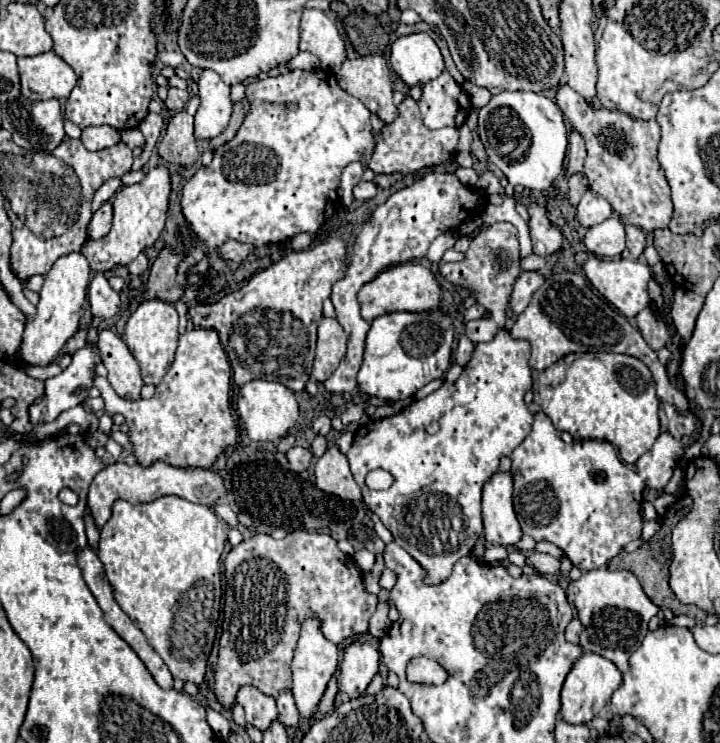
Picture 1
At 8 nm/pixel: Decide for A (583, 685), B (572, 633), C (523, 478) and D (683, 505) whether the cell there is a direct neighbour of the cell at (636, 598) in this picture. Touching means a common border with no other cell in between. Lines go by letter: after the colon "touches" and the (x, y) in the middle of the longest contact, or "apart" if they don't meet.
A: touches (605, 657)
B: touches (581, 630)
C: touches (594, 569)
D: touches (639, 583)

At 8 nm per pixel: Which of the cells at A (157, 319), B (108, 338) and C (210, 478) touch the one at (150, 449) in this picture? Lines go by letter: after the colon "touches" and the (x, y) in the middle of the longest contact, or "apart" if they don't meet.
A: touches (171, 362)
B: touches (119, 395)
C: touches (173, 465)

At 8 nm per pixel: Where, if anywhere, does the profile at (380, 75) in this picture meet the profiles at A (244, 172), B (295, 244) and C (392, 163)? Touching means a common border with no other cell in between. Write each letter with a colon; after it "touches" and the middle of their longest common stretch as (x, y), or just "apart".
A: touches (352, 95)
B: apart
C: touches (395, 118)

